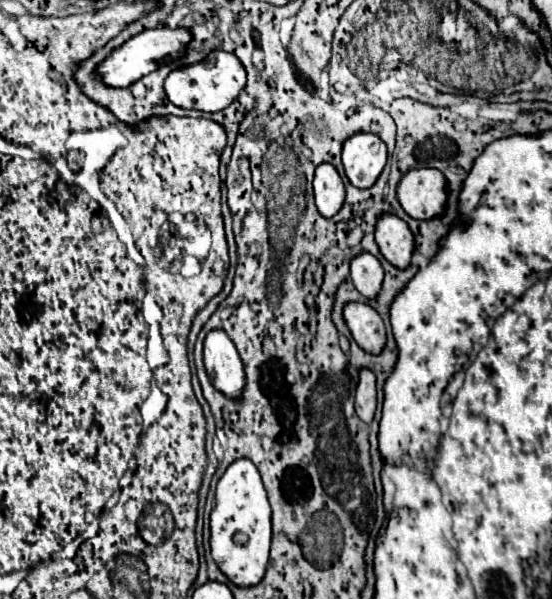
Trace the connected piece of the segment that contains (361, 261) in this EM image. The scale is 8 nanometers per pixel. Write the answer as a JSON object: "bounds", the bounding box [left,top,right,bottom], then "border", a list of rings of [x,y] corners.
{"bounds":[351,252,383,298],"border":[[[361,252],[351,260],[351,280],[365,298],[375,298],[383,282],[383,266],[371,252]]]}

